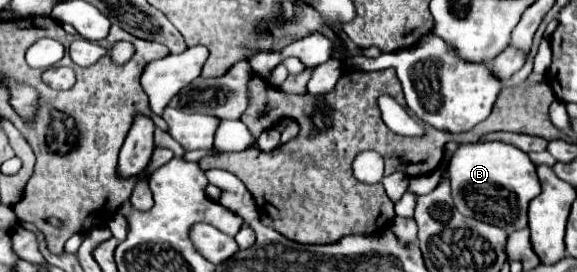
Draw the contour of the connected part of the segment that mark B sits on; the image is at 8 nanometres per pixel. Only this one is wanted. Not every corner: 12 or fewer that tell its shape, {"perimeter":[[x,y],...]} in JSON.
{"perimeter":[[505,142],[459,144],[455,208],[505,232],[527,226],[535,164]]}

